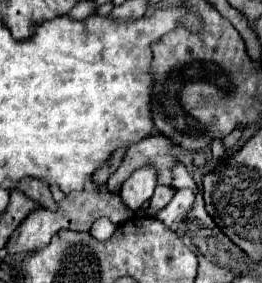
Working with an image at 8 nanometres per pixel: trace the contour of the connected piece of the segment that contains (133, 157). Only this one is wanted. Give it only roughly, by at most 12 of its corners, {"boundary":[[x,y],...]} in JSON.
{"boundary":[[165,136],[133,144],[109,178],[117,190],[135,170],[151,164],[157,184],[171,186],[177,156]]}

